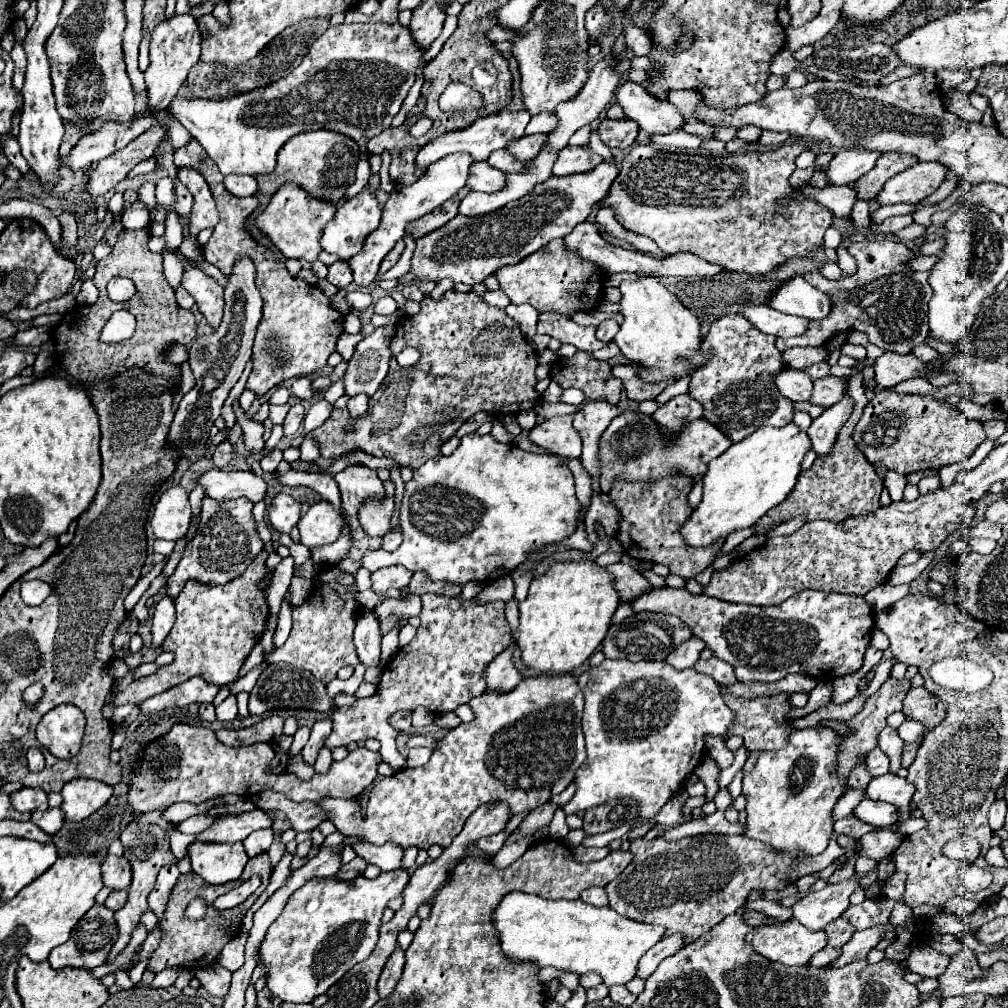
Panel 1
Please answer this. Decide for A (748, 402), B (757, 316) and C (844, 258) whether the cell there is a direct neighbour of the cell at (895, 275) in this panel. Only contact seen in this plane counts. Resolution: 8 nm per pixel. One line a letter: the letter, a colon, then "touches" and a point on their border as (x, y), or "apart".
A: touches (775, 345)
B: touches (794, 335)
C: touches (855, 263)

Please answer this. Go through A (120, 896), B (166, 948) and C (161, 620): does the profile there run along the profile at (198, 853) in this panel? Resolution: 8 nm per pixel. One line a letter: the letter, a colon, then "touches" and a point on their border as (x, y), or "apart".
A: apart
B: touches (220, 883)
C: apart

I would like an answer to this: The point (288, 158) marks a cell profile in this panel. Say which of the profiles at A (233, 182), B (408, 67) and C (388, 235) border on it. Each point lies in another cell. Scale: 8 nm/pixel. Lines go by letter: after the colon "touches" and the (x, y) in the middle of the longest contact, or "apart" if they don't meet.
A: touches (257, 183)
B: touches (302, 133)
C: apart

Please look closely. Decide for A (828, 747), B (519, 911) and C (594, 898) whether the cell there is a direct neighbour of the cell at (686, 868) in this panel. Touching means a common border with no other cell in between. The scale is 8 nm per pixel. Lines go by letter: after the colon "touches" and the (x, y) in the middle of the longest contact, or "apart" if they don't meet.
A: touches (786, 853)
B: touches (637, 921)
C: touches (607, 895)

